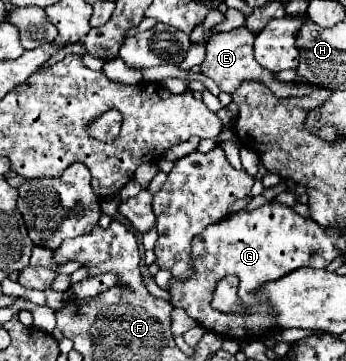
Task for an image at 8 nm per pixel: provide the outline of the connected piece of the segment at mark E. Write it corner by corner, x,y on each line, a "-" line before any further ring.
238,27
238,29
232,29
228,33
218,33
218,35
210,37
208,43
206,43
206,59
200,65
202,73
208,75
210,79
214,79
218,83
218,87
222,91
226,91
226,93
234,93
242,81
264,83
278,97
292,97
292,95
298,97
298,95
306,95
308,93
308,89
302,83
282,83
282,81
278,81
274,77
272,71
260,67
256,63
254,55
252,55
252,41
254,41
254,33
248,31
246,27

